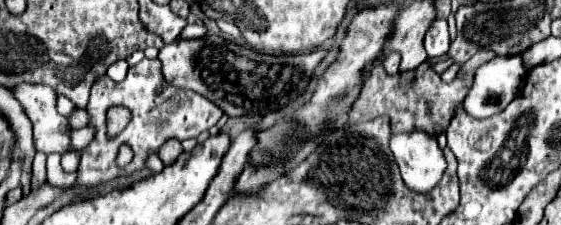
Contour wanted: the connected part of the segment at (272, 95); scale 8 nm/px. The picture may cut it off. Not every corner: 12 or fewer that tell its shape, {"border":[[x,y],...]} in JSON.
{"border":[[222,36],[160,50],[170,86],[228,116],[286,108],[324,48],[272,56]]}

